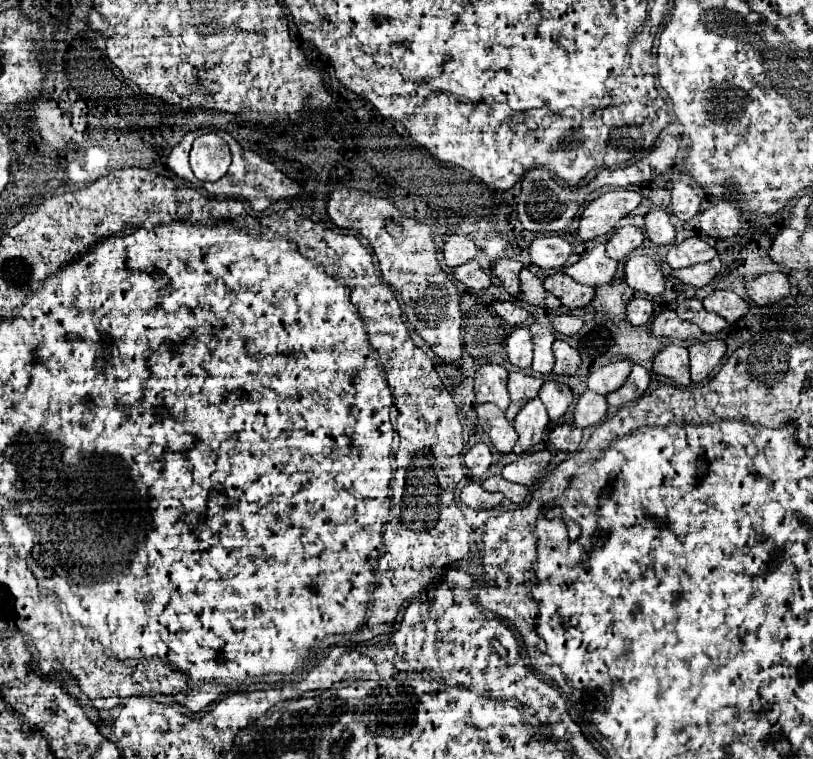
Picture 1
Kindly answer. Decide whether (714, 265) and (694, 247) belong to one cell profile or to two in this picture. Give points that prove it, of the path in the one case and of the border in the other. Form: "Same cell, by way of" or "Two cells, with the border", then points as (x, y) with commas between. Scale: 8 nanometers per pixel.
Two cells, with the border (672, 271), (700, 263), (707, 263), (717, 256)

